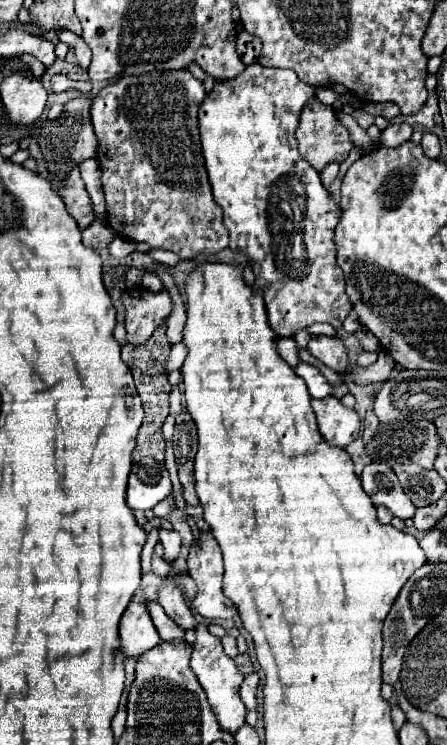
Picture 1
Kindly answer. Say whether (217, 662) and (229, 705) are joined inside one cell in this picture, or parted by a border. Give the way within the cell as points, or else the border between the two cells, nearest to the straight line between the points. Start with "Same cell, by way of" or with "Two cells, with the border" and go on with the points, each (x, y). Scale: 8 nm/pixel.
Same cell, by way of (216, 684)

